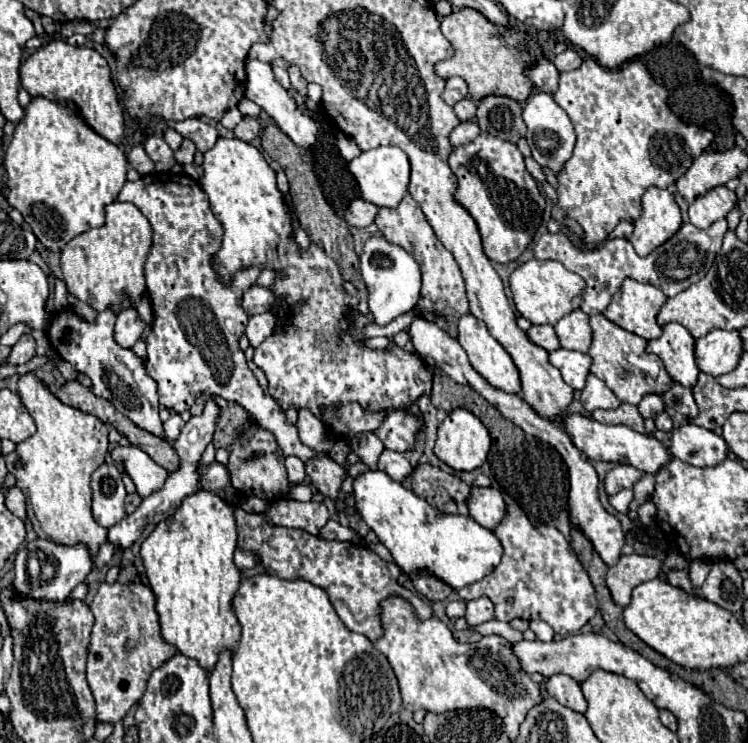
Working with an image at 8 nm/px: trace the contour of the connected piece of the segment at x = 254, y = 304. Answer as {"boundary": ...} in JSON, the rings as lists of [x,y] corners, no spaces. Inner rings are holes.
{"boundary":[[[251,286],[245,296],[243,296],[243,308],[249,316],[259,314],[259,312],[267,312],[271,310],[275,304],[275,294],[271,288],[263,288],[263,286]]]}

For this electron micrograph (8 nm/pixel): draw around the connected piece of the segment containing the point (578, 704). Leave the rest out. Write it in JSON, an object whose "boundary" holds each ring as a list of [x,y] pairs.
{"boundary":[[[553,674],[547,678],[545,682],[547,694],[555,696],[561,704],[567,704],[569,708],[577,710],[577,712],[585,712],[587,710],[587,702],[583,700],[583,692],[579,688],[579,684],[567,676],[567,674]]]}

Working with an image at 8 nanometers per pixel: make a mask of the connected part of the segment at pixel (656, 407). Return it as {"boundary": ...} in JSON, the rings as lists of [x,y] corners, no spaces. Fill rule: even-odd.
{"boundary":[[[647,394],[641,402],[639,402],[639,412],[643,418],[653,418],[657,416],[659,412],[663,412],[665,404],[663,400],[657,396],[657,394]]]}

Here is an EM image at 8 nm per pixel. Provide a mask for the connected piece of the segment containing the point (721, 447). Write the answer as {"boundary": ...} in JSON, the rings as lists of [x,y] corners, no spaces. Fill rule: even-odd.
{"boundary":[[[685,424],[673,430],[669,450],[675,458],[693,466],[717,466],[727,458],[729,446],[723,436],[697,424]]]}

